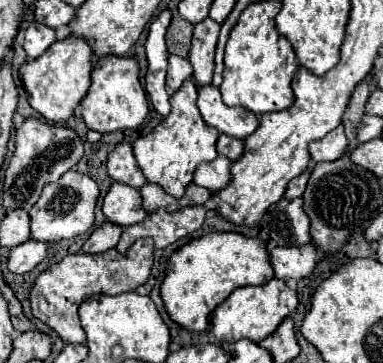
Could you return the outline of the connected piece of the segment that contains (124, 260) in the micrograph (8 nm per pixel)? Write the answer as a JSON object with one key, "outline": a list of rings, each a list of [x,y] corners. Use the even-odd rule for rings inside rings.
{"outline":[[[149,239],[135,241],[135,245],[131,245],[131,249],[125,255],[117,253],[117,249],[99,255],[87,255],[87,253],[67,255],[59,263],[43,271],[31,285],[29,289],[31,313],[39,321],[49,325],[63,339],[63,343],[85,343],[85,331],[81,329],[77,317],[79,303],[95,293],[121,295],[127,291],[135,291],[149,279],[151,265],[153,265],[153,243]]]}

